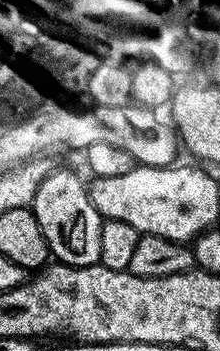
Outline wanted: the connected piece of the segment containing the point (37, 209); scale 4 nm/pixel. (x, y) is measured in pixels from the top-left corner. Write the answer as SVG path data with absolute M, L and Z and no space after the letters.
M51 170L40 189L36 189L32 210L36 221L40 221L40 229L44 229L50 254L57 262L73 267L90 267L98 262L103 218L92 205L85 182L82 184L70 171Z

